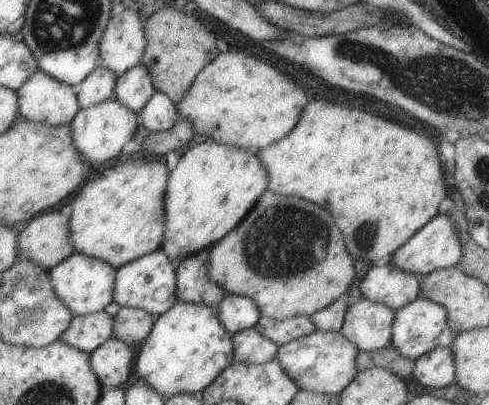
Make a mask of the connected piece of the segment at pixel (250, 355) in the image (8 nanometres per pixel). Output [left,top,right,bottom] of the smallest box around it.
[233,326,279,364]

